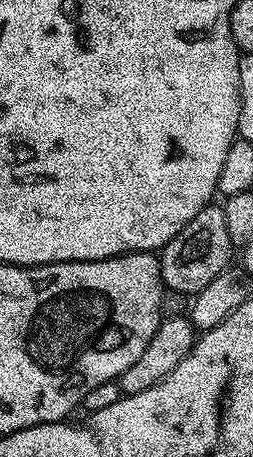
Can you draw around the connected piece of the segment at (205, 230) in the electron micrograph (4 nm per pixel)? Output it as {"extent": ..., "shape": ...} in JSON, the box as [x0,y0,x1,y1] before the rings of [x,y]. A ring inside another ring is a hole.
{"extent":[161,202,233,294],"shape":[[[212,202],[202,208],[182,230],[161,250],[161,274],[163,283],[170,291],[194,294],[205,290],[217,274],[221,274],[232,263],[233,245],[229,230],[225,226],[225,214],[218,203]]]}

